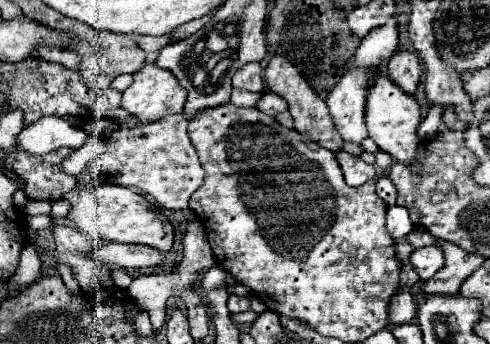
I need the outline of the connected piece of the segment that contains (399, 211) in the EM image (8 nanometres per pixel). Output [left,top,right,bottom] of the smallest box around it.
[386,207,414,239]

